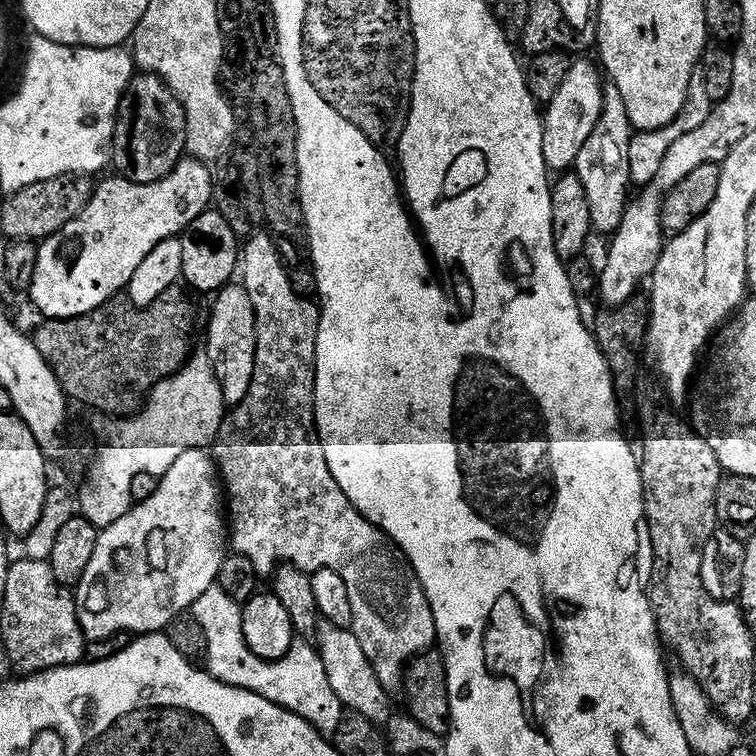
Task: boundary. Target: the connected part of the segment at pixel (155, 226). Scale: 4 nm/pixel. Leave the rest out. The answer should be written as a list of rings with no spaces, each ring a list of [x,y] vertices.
[[[185,158],[174,171],[153,184],[136,184],[133,180],[99,181],[86,210],[74,218],[55,236],[48,237],[37,247],[38,262],[34,266],[34,282],[30,289],[32,304],[44,320],[69,320],[98,310],[107,300],[114,299],[127,289],[138,266],[150,255],[158,242],[177,239],[188,229],[190,222],[209,211],[214,192],[214,172],[203,160]]]

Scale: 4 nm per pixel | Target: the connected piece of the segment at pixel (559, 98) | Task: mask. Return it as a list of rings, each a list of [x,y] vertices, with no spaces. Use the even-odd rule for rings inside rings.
[[[577,59],[570,74],[566,74],[566,82],[562,82],[562,90],[554,94],[543,113],[542,154],[546,154],[546,166],[553,173],[567,173],[575,165],[578,154],[582,154],[582,146],[586,146],[586,138],[594,134],[594,126],[598,126],[600,121],[606,84],[601,69],[593,64],[588,60]]]

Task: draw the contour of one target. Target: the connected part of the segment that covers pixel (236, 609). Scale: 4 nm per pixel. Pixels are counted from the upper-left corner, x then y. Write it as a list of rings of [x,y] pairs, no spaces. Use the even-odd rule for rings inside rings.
[[[213,586],[194,602],[190,609],[190,615],[193,620],[197,620],[206,630],[206,642],[208,643],[208,655],[206,657],[207,671],[211,672],[215,680],[221,680],[224,684],[229,684],[242,690],[250,690],[270,702],[274,702],[279,708],[290,710],[298,714],[310,726],[314,726],[326,738],[335,737],[338,726],[344,721],[346,709],[344,703],[330,690],[330,678],[326,678],[326,666],[322,662],[319,651],[311,643],[297,642],[280,660],[263,660],[258,658],[246,646],[246,638],[242,634],[242,608],[241,605],[235,604],[228,595],[221,590],[219,586]]]

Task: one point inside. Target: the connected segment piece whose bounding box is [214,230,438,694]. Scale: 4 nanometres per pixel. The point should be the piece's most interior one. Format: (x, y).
(285, 506)

